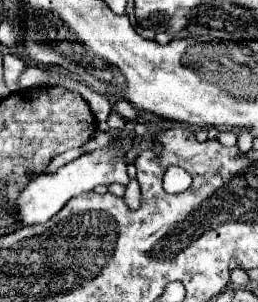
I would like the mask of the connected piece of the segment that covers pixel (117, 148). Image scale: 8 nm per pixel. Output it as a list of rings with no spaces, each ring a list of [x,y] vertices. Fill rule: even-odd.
[[[120,131],[110,145],[96,149],[92,153],[84,153],[78,159],[66,163],[60,167],[54,175],[40,175],[34,181],[26,185],[26,189],[20,191],[16,199],[16,225],[20,227],[34,227],[38,223],[46,223],[52,215],[56,215],[70,199],[90,193],[96,185],[112,185],[112,183],[122,183],[128,185],[128,173],[126,173],[126,153],[132,149],[134,137],[128,135],[126,131]]]

